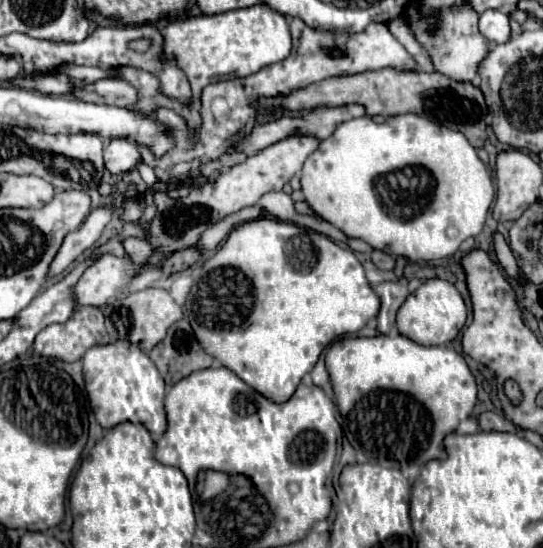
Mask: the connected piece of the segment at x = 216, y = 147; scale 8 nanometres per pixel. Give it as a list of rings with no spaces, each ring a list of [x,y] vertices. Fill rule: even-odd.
[[[294,17],[290,21],[290,33],[294,41],[292,53],[274,65],[262,67],[258,73],[248,75],[238,81],[218,81],[210,83],[202,91],[202,125],[190,137],[186,121],[176,115],[172,109],[158,109],[156,119],[164,121],[164,125],[172,127],[174,131],[174,149],[168,151],[168,155],[156,159],[148,147],[139,147],[141,160],[154,167],[156,177],[160,179],[172,179],[180,175],[188,175],[190,171],[198,169],[202,163],[208,163],[212,159],[218,159],[238,137],[250,133],[250,129],[256,125],[256,107],[254,101],[258,97],[274,97],[278,93],[290,93],[294,89],[306,87],[310,83],[318,83],[328,77],[336,75],[352,75],[352,73],[362,73],[362,71],[374,71],[374,69],[384,69],[384,67],[394,67],[398,71],[416,71],[418,63],[414,57],[406,51],[406,47],[390,33],[388,23],[370,23],[366,31],[362,33],[330,33],[330,31],[316,31],[308,27],[302,19]],[[222,99],[228,105],[226,113],[218,113],[214,109],[214,101]]]

